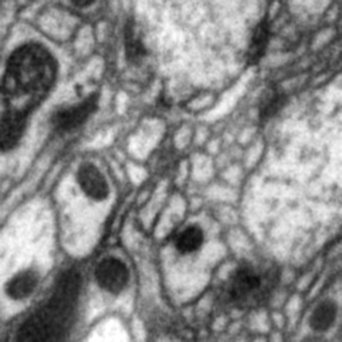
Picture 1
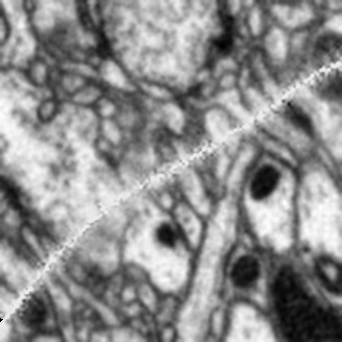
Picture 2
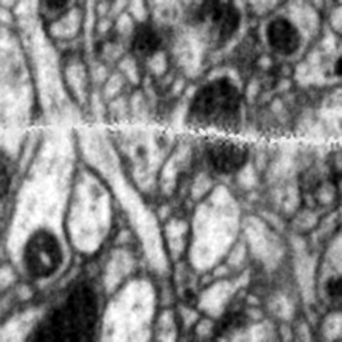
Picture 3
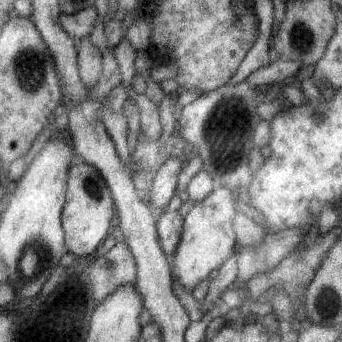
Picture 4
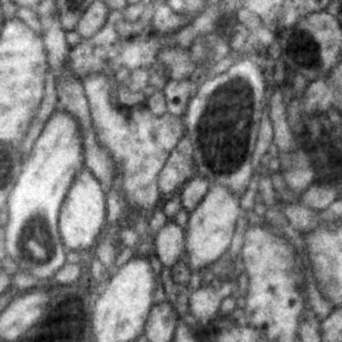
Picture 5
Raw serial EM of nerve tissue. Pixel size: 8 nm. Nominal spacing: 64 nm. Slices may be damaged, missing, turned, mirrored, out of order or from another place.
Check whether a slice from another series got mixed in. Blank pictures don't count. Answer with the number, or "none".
none

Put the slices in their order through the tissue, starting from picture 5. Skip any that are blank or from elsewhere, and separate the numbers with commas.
5, 3, 4, 2, 1

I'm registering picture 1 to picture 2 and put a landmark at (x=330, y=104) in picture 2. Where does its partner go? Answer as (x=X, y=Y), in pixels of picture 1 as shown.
(x=25, y=107)

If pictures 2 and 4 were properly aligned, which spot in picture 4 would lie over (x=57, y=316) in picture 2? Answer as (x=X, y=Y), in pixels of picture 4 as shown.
(x=301, y=315)

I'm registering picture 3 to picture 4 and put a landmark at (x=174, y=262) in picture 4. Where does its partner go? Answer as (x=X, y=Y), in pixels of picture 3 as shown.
(x=181, y=260)

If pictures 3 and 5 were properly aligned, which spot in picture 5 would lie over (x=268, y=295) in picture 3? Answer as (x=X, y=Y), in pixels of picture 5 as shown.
(x=260, y=301)

